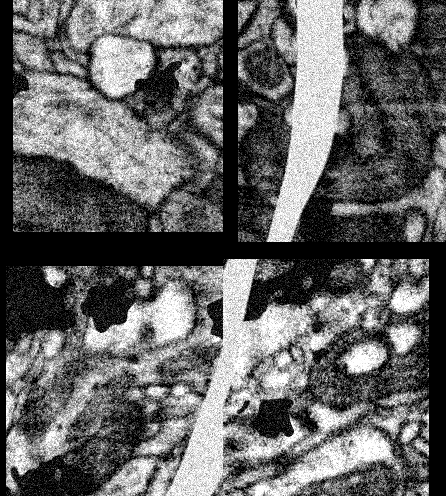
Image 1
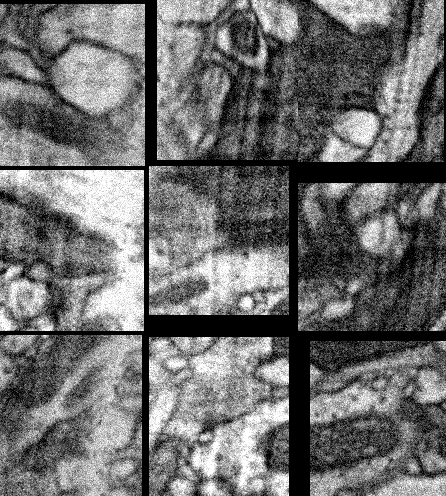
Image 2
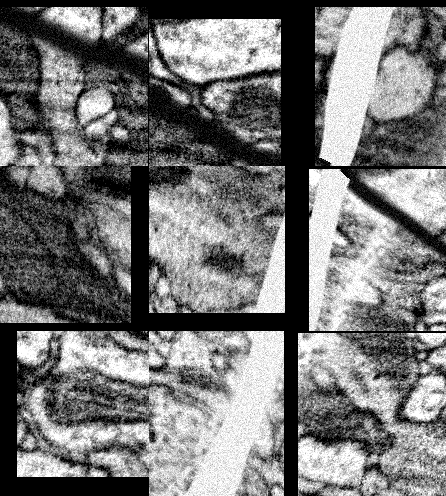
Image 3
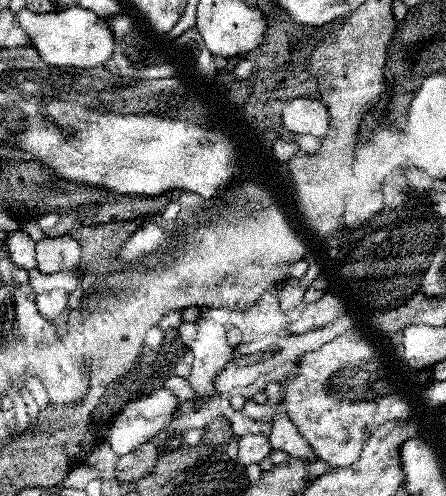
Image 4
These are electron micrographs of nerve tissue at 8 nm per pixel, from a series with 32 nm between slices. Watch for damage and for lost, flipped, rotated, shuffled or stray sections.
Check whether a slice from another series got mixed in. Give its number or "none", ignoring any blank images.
none

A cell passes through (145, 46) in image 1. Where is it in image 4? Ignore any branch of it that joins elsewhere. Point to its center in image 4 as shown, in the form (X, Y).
(70, 37)

